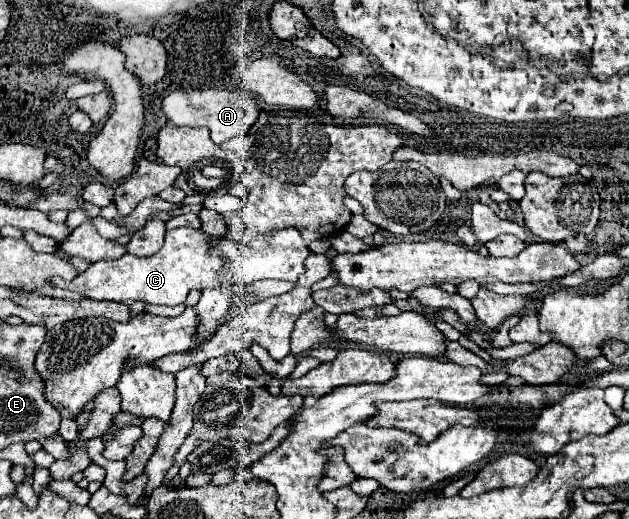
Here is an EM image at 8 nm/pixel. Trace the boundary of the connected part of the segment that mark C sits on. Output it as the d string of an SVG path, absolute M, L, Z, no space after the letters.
M293 227L275 231L271 241L255 239L253 243L235 243L229 239L219 239L211 243L211 239L199 229L169 229L165 235L165 245L157 255L137 257L123 255L119 259L107 259L93 263L85 273L79 273L71 283L63 279L53 279L53 285L67 287L69 291L79 291L89 299L99 301L117 301L117 303L135 303L145 301L153 305L181 305L191 289L215 289L219 285L251 285L259 279L285 279L297 281L297 277L305 271L303 261L307 259L309 249L301 237L301 233Z

